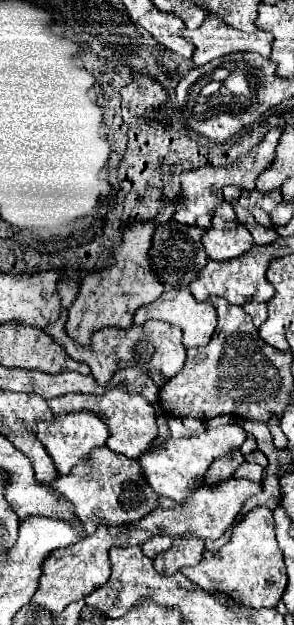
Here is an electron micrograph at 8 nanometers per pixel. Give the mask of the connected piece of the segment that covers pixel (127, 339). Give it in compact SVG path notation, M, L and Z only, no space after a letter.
M67 279L61 281L61 287L59 287L59 295L63 299L61 319L57 323L49 325L45 329L45 333L49 333L57 343L61 343L73 359L87 363L97 385L105 387L111 381L111 377L115 375L115 371L121 371L121 369L127 369L127 367L139 367L145 375L151 375L153 371L157 371L163 379L169 379L169 377L177 375L183 369L183 365L185 365L185 347L181 343L181 329L177 329L169 323L161 323L161 321L131 325L127 329L105 327L105 329L93 333L89 349L83 349L77 343L73 343L65 335L65 321L67 321L67 307L75 301L77 291L79 291L79 287L77 287L75 281L67 281Z

